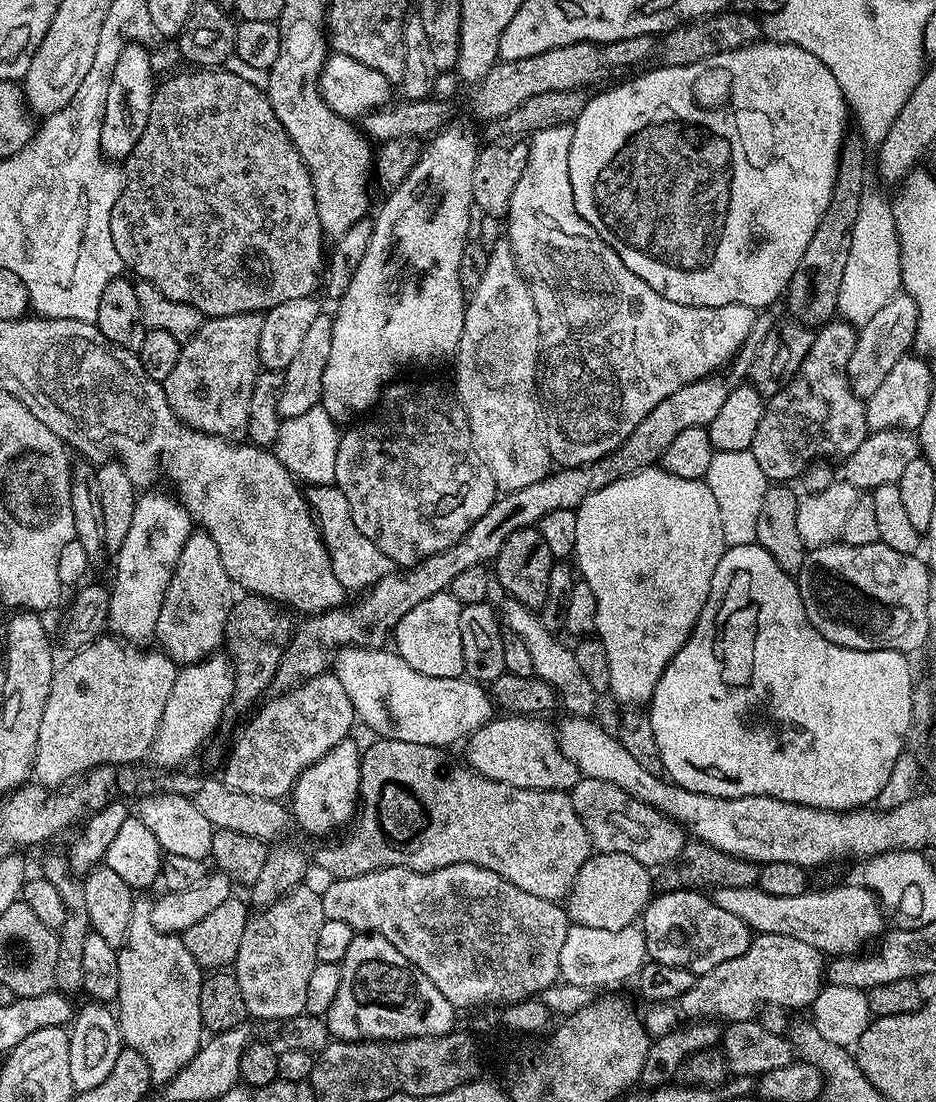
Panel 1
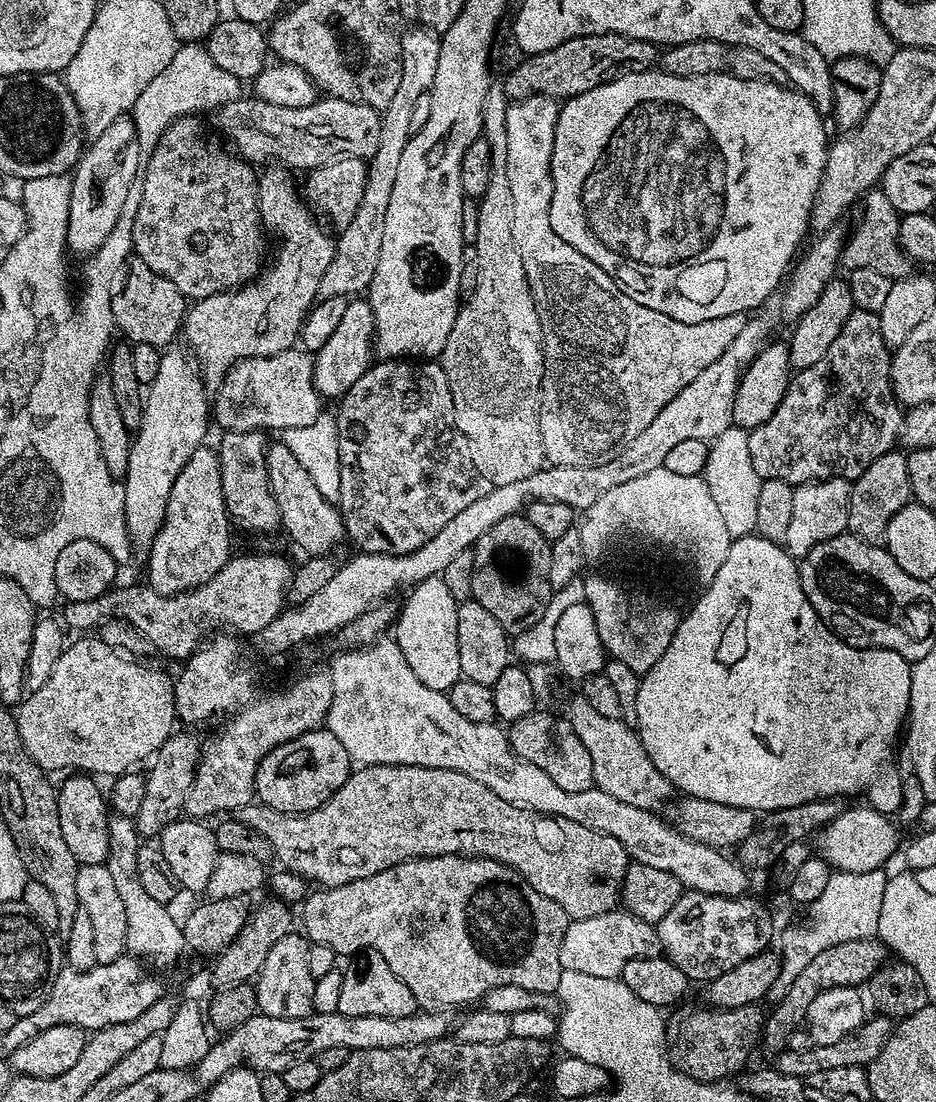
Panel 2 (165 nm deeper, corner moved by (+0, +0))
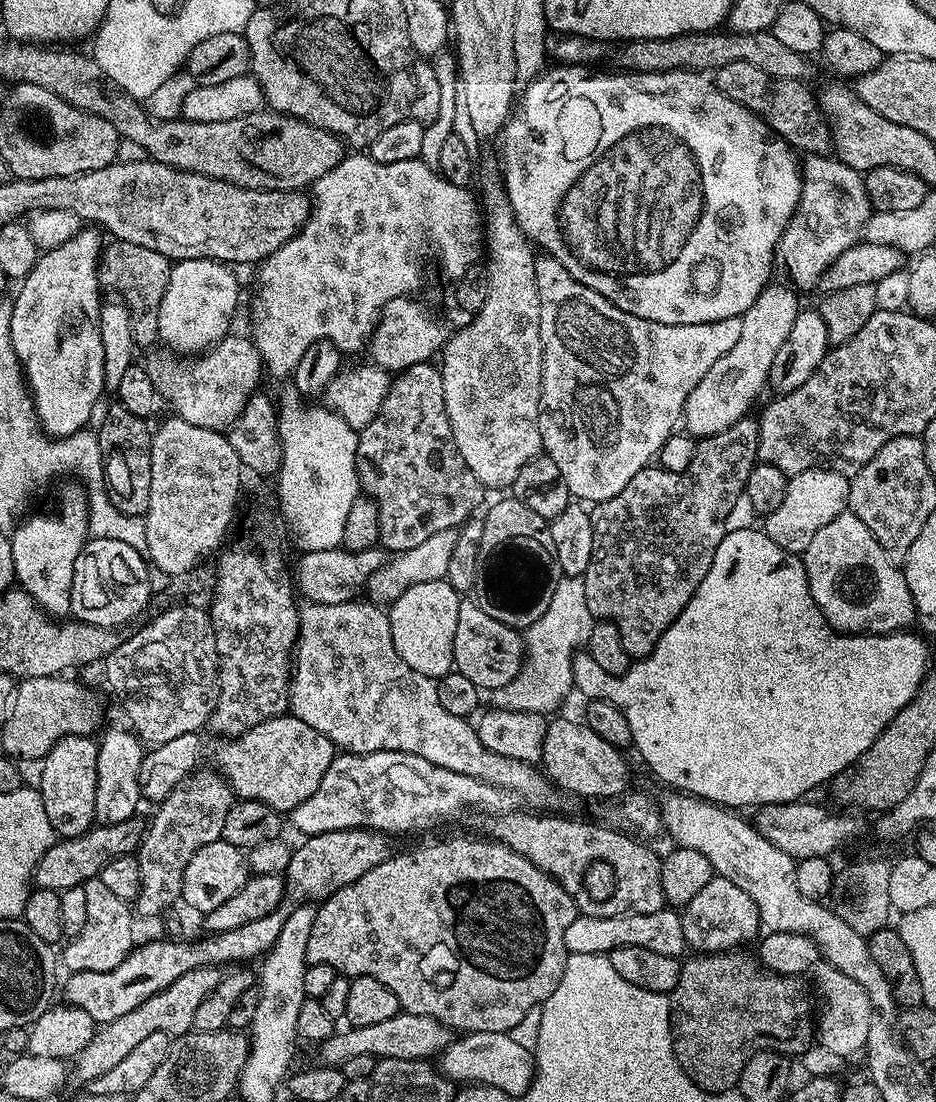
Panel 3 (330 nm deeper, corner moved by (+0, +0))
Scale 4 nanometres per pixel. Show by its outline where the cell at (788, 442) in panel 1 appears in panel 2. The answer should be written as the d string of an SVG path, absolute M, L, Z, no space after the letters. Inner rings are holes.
M853 307L846 326L834 338L826 355L814 366L799 369L788 382L788 389L778 402L778 410L761 428L748 433L750 460L762 480L777 480L793 486L816 480L854 481L882 454L893 451L900 439L904 412L899 400L890 398L892 352L880 333L877 313Z

